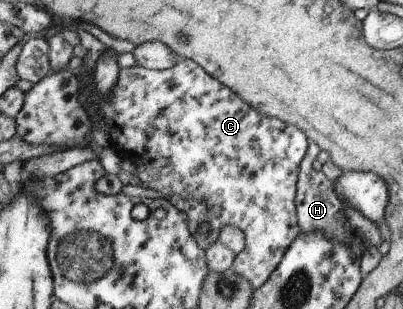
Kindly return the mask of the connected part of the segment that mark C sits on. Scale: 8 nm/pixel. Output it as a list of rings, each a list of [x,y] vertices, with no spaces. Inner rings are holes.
[[[73,56],[68,62],[68,70],[75,74],[76,80],[78,80],[78,102],[83,106],[83,109],[86,110],[86,103],[84,99],[89,97],[89,102],[92,102],[93,107],[99,108],[101,116],[104,118],[99,125],[102,129],[106,131],[108,135],[108,144],[110,148],[118,153],[122,158],[128,158],[132,164],[136,167],[136,176],[140,180],[140,184],[145,188],[150,188],[156,192],[161,192],[164,199],[172,203],[172,206],[175,206],[179,211],[184,212],[188,225],[188,232],[192,235],[192,240],[202,248],[204,251],[205,248],[208,248],[210,244],[214,244],[218,240],[218,232],[220,228],[224,226],[232,226],[232,228],[237,228],[243,234],[244,248],[238,252],[233,260],[233,265],[231,266],[232,270],[239,274],[252,288],[258,288],[261,284],[266,282],[266,279],[272,270],[278,266],[286,248],[290,246],[290,242],[298,236],[298,232],[301,232],[297,227],[296,219],[296,208],[294,206],[294,197],[296,196],[296,181],[298,180],[298,167],[302,158],[304,158],[305,152],[307,150],[307,138],[305,134],[298,130],[295,126],[290,126],[289,124],[284,124],[280,122],[280,119],[270,118],[265,114],[260,114],[256,112],[251,106],[248,106],[245,102],[242,102],[236,94],[231,90],[228,90],[226,86],[221,85],[214,77],[206,74],[200,66],[195,62],[192,62],[190,59],[181,59],[178,60],[174,66],[164,70],[156,69],[145,69],[134,65],[128,68],[119,68],[116,82],[114,86],[110,88],[108,92],[108,98],[100,98],[96,88],[94,88],[94,78],[92,78],[92,72],[90,72],[90,82],[89,86],[82,92],[81,85],[78,78],[78,70],[81,64],[82,58]],[[208,222],[208,234],[206,236],[200,236],[198,230],[202,224]]]

